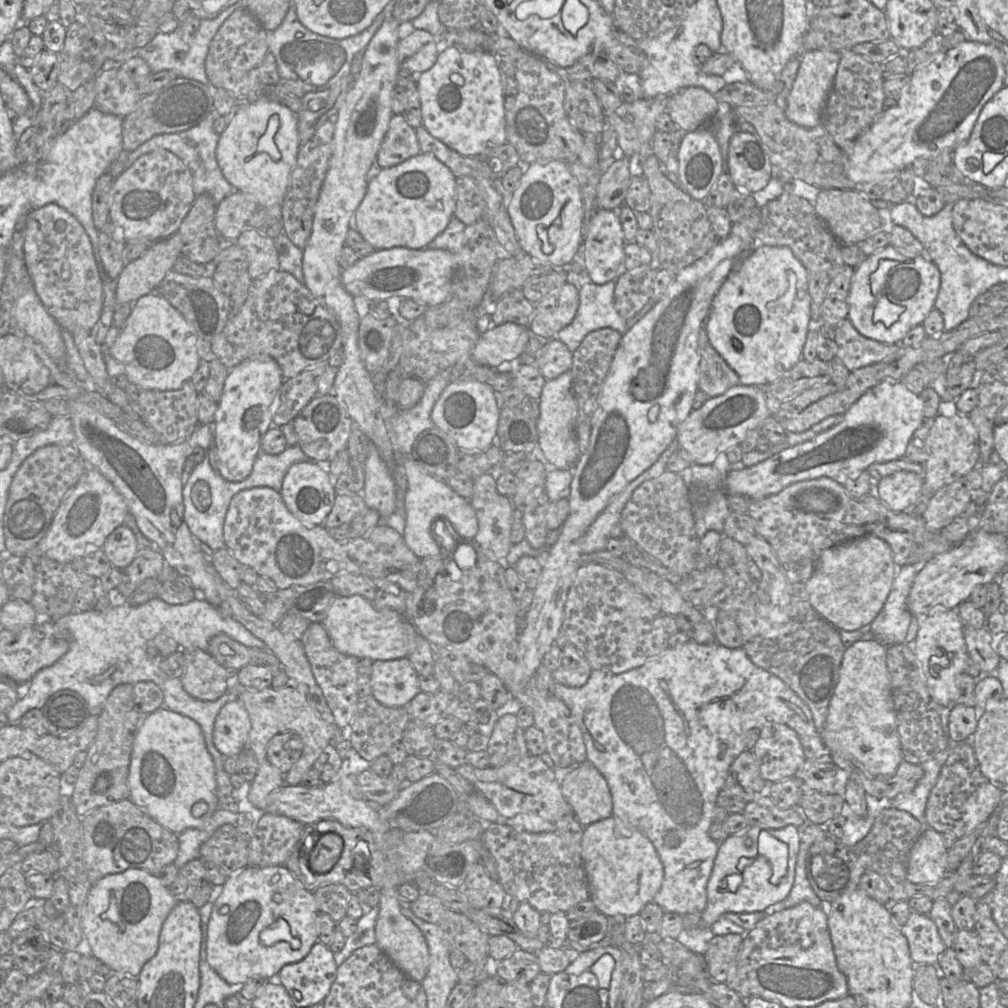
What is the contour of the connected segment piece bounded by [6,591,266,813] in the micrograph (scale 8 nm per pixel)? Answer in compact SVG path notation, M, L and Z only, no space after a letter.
M117 591L114 593L114 599L117 603L105 609L72 611L53 620L58 627L66 628L70 632L70 648L53 665L42 668L32 677L26 695L18 699L6 711L9 723L19 724L26 712L33 708L41 709L50 696L63 689L76 691L84 698L93 712L99 712L98 710L118 685L152 681L163 692L164 707L190 717L201 727L206 747L215 765L218 807L239 813L236 790L230 781L230 775L224 769L226 757L219 752L213 742L217 715L231 698L237 698L237 686L239 686L237 675L236 678L228 678L228 691L216 701L199 700L184 690L180 678L170 677L159 668L161 659L149 658L147 645L160 633L173 637L183 650L207 651L210 639L220 633L225 633L250 648L266 649L265 643L229 613L215 607L206 599L194 599L186 604L169 604L159 598L154 598L141 605L132 605Z

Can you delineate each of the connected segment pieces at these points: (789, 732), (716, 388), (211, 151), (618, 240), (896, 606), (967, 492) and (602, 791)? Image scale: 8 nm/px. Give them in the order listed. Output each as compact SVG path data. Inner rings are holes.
M768 723L751 750L762 778L775 783L795 775L806 757L797 733L784 724Z
M702 322L702 328L700 329L698 337L698 348L700 355L698 386L699 389L705 392L709 397L716 397L722 395L730 388L739 385L740 380L737 373L728 366L725 360L712 347L708 339L706 326L707 325L703 326Z
M209 114L197 125L180 132L163 133L153 136L151 139L140 145L131 152L125 152L122 156L126 163L126 168L133 164L135 160L146 153L166 149L177 155L189 167L193 177L194 192L197 195L209 194L215 205L218 205L224 198L235 191L235 188L228 182L223 175L216 158L216 149L219 135L214 130L214 118Z
M597 209L584 239L585 266L593 283L604 284L617 277L625 244L618 212Z
M923 562L899 567L890 593L879 614L870 624L870 634L883 645L902 644L906 640L913 615L907 601L913 581L923 567Z
M966 477L942 487L928 503L922 515L929 532L940 532L955 517L960 516L972 501L972 491Z
M590 761L570 767L561 783L561 791L584 827L613 815L607 780Z

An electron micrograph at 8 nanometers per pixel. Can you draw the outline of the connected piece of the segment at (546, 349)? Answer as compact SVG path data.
M547 340L537 353L535 366L546 380L553 380L572 368L573 354L560 340Z

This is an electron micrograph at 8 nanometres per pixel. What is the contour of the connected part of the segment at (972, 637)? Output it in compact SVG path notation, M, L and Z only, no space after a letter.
M964 627L963 633L970 658L979 665L982 673L994 673L1001 657L992 647L989 630L986 627Z

